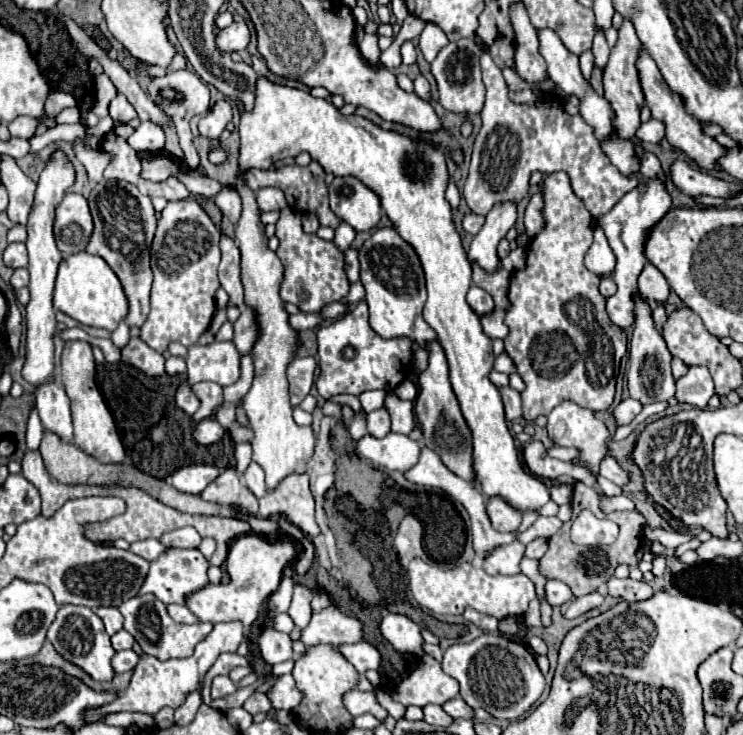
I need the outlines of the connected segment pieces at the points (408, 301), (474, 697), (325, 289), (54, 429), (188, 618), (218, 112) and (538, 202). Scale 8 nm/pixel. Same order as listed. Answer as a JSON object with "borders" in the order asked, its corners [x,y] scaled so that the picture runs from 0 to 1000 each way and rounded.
{"borders":[[[[511,310],[482,337],[482,354],[485,384],[493,395],[490,408],[495,414],[501,449],[514,460],[549,457],[563,471],[568,471],[568,465],[579,465],[579,460],[587,460],[584,449],[568,433],[573,381],[560,340],[541,327],[530,310]]],[[[649,863],[630,876],[608,876],[598,887],[595,912],[619,928],[619,947],[633,961],[651,963],[665,977],[700,977],[732,939],[732,920],[719,890],[697,873],[676,871],[670,863]]],[[[393,283],[380,286],[380,294],[371,305],[371,321],[377,324],[371,343],[382,362],[382,381],[377,386],[377,405],[382,411],[398,414],[406,424],[428,424],[439,414],[455,411],[460,403],[466,403],[471,386],[466,384],[460,343],[450,335],[450,329],[439,329],[428,321],[412,321],[404,291],[398,291]]],[[[78,520],[51,525],[48,531],[48,558],[59,577],[59,585],[75,590],[83,601],[97,601],[97,571],[94,571],[94,544]]],[[[226,822],[223,830],[226,830],[226,835],[229,835],[237,846],[245,846],[245,849],[261,849],[261,846],[266,846],[266,841],[261,841],[261,835],[253,830],[253,824]]],[[[299,136],[299,139],[291,139],[291,144],[269,163],[266,177],[272,185],[291,190],[291,188],[296,188],[296,182],[301,180],[304,169],[310,163],[312,163],[312,144],[307,136]]],[[[724,261],[724,264],[716,267],[713,280],[709,280],[705,293],[707,316],[713,327],[716,327],[721,318],[727,318],[727,316],[729,316],[729,307],[732,307],[727,283],[729,283],[729,269],[727,269],[727,261]]]]}

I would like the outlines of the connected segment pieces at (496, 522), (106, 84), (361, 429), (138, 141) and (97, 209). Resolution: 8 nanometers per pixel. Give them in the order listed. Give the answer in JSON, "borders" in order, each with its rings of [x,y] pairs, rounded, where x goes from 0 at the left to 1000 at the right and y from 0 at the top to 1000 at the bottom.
{"borders":[[[[670,675],[654,680],[654,697],[659,702],[662,716],[670,724],[694,724],[694,718],[703,710],[703,699],[697,694],[692,694],[686,686],[681,686]]],[[[135,101],[135,103],[127,105],[128,118],[128,140],[127,152],[140,161],[145,155],[145,141],[148,141],[148,133],[156,131],[156,120],[151,114],[151,109],[143,103],[143,101]]],[[[482,561],[482,566],[471,577],[471,593],[474,593],[476,601],[482,601],[485,596],[493,593],[493,571],[490,569],[493,569],[490,561]]],[[[188,166],[188,171],[172,185],[170,190],[183,207],[194,210],[194,207],[213,207],[221,201],[223,185],[218,171],[207,169],[207,166]]],[[[135,245],[127,250],[121,269],[121,291],[127,297],[127,316],[116,335],[118,346],[129,346],[143,354],[143,359],[159,376],[167,400],[172,405],[172,444],[191,444],[202,424],[202,392],[205,392],[205,365],[202,365],[202,337],[210,316],[210,294],[205,275],[180,250],[170,245]]]]}

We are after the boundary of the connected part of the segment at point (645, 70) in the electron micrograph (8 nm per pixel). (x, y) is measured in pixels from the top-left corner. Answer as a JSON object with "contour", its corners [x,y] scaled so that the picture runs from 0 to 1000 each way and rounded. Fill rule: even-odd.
{"contour":[[[864,68],[861,79],[859,79],[859,98],[861,98],[861,112],[864,112],[864,122],[867,122],[867,131],[869,131],[869,144],[875,147],[878,152],[878,161],[880,163],[891,163],[896,169],[896,190],[918,204],[921,210],[926,210],[931,218],[937,218],[948,231],[958,231],[958,229],[966,229],[966,215],[977,207],[961,188],[950,185],[945,180],[945,169],[937,163],[937,161],[929,161],[929,155],[923,155],[921,144],[918,144],[918,133],[913,133],[913,128],[907,128],[894,106],[888,103],[888,95],[883,90],[883,84],[875,79],[875,73],[869,68]]]}

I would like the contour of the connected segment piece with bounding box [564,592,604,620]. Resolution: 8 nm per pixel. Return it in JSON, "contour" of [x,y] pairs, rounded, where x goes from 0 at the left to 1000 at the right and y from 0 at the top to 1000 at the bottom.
{"contour":[[[797,805],[797,808],[789,808],[789,811],[773,814],[759,838],[767,841],[767,844],[770,844],[770,841],[778,841],[778,838],[783,838],[783,835],[789,835],[789,833],[805,827],[810,819],[813,819],[813,811],[805,808],[805,805]]]}

